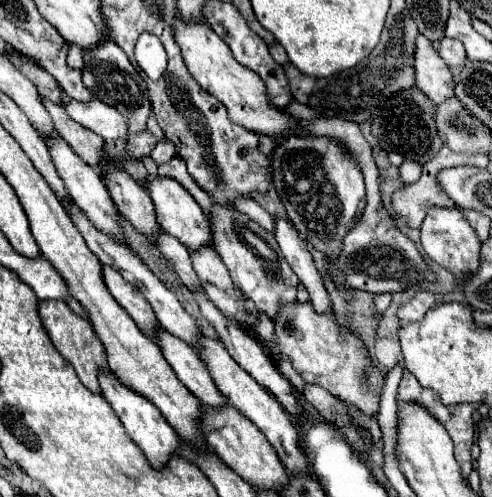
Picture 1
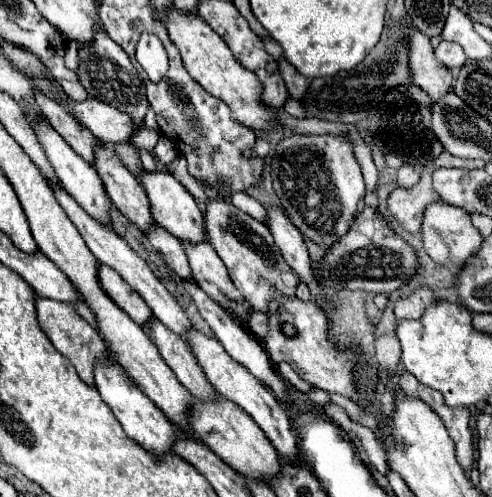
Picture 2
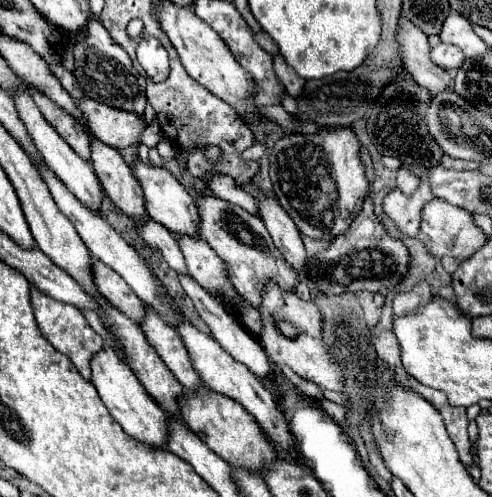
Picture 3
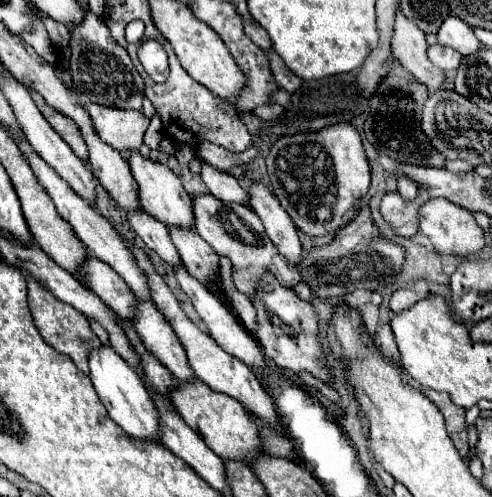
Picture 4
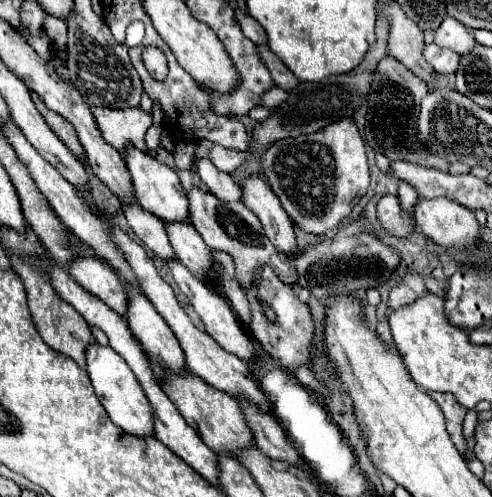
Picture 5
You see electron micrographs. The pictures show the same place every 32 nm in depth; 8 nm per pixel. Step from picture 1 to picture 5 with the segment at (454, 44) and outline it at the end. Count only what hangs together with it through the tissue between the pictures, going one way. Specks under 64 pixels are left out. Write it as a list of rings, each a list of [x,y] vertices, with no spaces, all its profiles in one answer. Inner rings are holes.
[[[428,44],[424,48],[424,56],[440,76],[448,76],[450,72],[456,72],[460,64],[460,54],[448,48],[438,48],[436,44]]]

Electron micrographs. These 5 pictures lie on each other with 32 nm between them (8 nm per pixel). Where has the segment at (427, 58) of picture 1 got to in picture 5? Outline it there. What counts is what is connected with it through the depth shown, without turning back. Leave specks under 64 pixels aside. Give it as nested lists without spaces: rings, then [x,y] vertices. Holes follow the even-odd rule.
[[[390,4],[384,8],[390,16],[390,56],[394,56],[398,62],[402,62],[412,74],[416,74],[422,82],[428,86],[436,84],[436,72],[434,68],[424,60],[424,32],[404,16],[404,10],[400,4]]]

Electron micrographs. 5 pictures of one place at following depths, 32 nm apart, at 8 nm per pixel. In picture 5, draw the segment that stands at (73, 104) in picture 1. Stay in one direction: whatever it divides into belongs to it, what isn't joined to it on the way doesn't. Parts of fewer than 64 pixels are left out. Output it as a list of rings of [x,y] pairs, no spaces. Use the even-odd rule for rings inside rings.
[[[90,106],[90,112],[96,120],[102,138],[118,152],[124,152],[128,144],[138,150],[146,148],[144,134],[152,126],[152,116],[144,110],[100,110],[100,106]]]

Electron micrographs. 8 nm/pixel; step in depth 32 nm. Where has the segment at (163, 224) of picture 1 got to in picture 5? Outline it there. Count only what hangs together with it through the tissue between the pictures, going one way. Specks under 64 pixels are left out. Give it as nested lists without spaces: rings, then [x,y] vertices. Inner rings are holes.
[[[128,146],[126,150],[126,164],[128,170],[132,174],[132,182],[134,182],[134,192],[136,192],[136,200],[138,204],[146,210],[152,212],[154,216],[158,216],[164,222],[188,222],[190,220],[190,210],[188,210],[188,198],[186,198],[186,190],[180,184],[178,174],[168,168],[166,164],[158,162],[156,158],[144,154],[142,150],[136,150],[132,146]]]

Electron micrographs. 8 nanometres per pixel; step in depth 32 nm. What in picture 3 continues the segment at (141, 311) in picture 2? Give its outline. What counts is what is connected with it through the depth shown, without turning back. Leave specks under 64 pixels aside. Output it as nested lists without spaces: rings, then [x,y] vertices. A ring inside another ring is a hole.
[[[100,260],[94,262],[94,282],[98,292],[112,302],[120,312],[124,312],[130,320],[140,322],[144,320],[146,308],[144,302],[132,292],[132,288],[106,264],[102,264]]]

